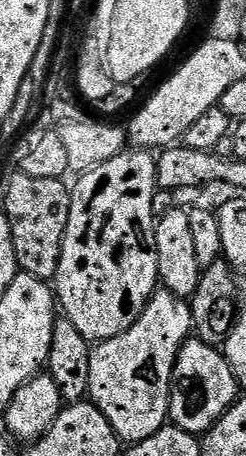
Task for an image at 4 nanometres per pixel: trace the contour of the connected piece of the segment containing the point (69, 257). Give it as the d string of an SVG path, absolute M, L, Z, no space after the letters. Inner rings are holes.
M126 150L111 158L111 162L103 162L95 170L86 172L76 177L77 185L71 188L73 201L67 218L67 230L61 247L61 257L55 277L55 299L63 316L74 324L83 338L90 342L110 340L119 334L123 334L143 314L143 310L149 304L154 292L158 291L159 281L157 279L157 255L155 254L155 230L157 225L153 214L153 199L159 190L157 187L157 156L149 150Z

